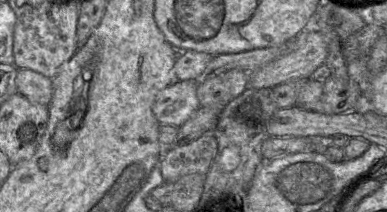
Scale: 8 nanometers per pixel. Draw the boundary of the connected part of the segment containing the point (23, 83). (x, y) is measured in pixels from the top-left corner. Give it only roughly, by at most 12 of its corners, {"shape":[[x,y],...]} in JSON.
{"shape":[[18,69],[16,87],[31,102],[49,106],[51,78]]}

